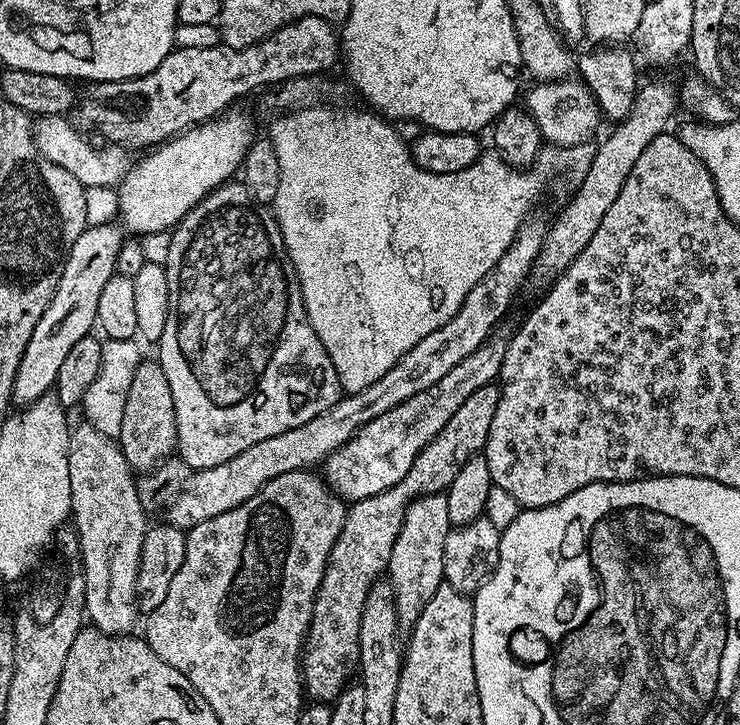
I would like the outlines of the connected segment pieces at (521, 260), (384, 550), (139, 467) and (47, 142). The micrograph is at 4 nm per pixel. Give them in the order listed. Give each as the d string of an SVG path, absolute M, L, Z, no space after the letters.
M535 218L526 220L516 231L515 241L506 250L506 254L502 254L502 258L492 267L490 274L486 274L486 278L482 278L482 282L478 282L478 286L474 286L474 290L470 290L470 294L466 294L458 314L454 314L454 318L450 318L450 322L446 322L446 326L434 330L434 334L426 334L426 338L422 338L422 342L418 342L418 346L411 348L390 370L386 370L386 374L382 374L382 378L378 378L378 382L366 386L366 390L361 392L341 395L340 401L334 406L330 406L330 410L318 414L318 418L310 418L310 422L302 422L302 426L294 426L294 430L286 430L286 434L274 434L274 438L266 438L263 442L254 442L254 446L250 446L250 450L242 450L242 454L236 454L234 458L230 458L230 462L222 462L222 466L210 466L193 471L191 478L182 490L182 494L178 494L178 498L174 498L174 502L169 504L166 509L167 523L173 524L175 528L187 530L210 518L218 518L218 514L226 514L226 510L234 510L234 506L242 506L242 502L254 498L254 494L258 494L258 490L262 490L262 486L266 486L266 482L270 482L282 474L302 472L313 466L321 465L331 452L338 450L338 446L345 444L368 422L374 422L374 418L378 418L380 414L386 414L386 410L394 410L394 406L398 406L398 402L406 402L406 398L414 398L414 394L422 394L422 390L430 390L430 386L434 386L434 382L438 382L449 370L454 370L454 366L458 366L458 362L462 362L462 358L470 358L470 354L474 354L478 350L478 346L482 346L482 342L486 342L488 337L497 331L496 323L507 314L512 298L519 292L524 280L526 282L532 271L532 265L536 263L538 254L542 250L542 242L547 234L547 227L546 222L543 223Z
M496 382L474 390L474 394L470 394L470 398L466 398L466 402L458 406L454 418L450 418L450 422L446 422L446 426L442 426L436 437L420 451L418 458L414 458L414 466L410 466L410 471L406 473L406 478L402 478L402 482L390 486L390 490L382 490L382 494L374 494L374 498L355 501L345 511L342 534L338 534L338 542L334 542L334 550L330 550L326 574L322 574L322 586L318 586L308 635L304 637L300 675L304 681L304 691L313 701L335 701L353 679L360 662L359 627L362 626L366 594L370 594L373 584L385 575L390 562L390 550L394 550L394 542L398 538L398 530L402 530L409 504L419 496L443 493L450 486L450 482L454 482L458 470L462 470L462 466L466 466L470 458L483 453L484 443L490 434L490 422L494 422L494 410L498 410L499 398L500 386Z
M141 359L138 370L134 370L130 394L124 396L122 430L118 443L126 462L140 474L157 468L177 451L174 394L170 394L170 382L166 382L166 370L162 370L159 359Z
M67 115L35 117L32 137L46 159L62 166L62 170L70 170L70 174L74 174L74 178L78 178L78 182L82 182L85 188L112 188L119 185L130 167L129 153L123 147L92 149L85 133Z

